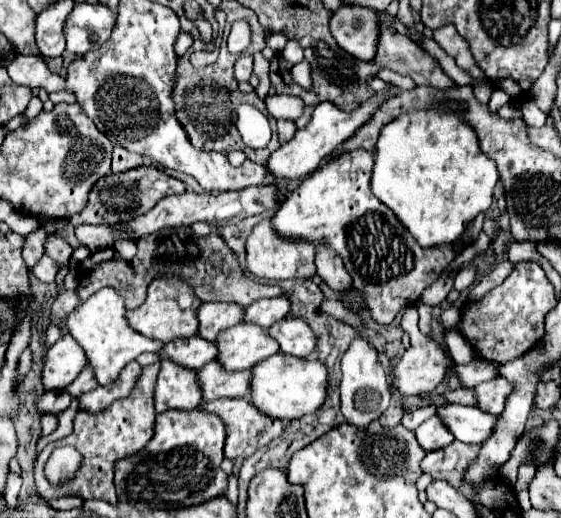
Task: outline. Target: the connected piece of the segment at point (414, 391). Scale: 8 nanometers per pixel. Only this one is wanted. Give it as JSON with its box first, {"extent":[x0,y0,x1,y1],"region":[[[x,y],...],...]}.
{"extent":[392,307,452,395],"region":[[[406,307],[406,311],[402,315],[402,329],[410,335],[412,347],[406,349],[404,355],[400,357],[400,361],[392,367],[392,385],[402,395],[428,395],[428,393],[432,393],[436,389],[436,385],[442,381],[442,377],[446,375],[448,367],[452,365],[452,359],[446,355],[446,351],[438,343],[434,343],[432,339],[426,339],[420,333],[416,313],[418,313],[416,307]]]}

